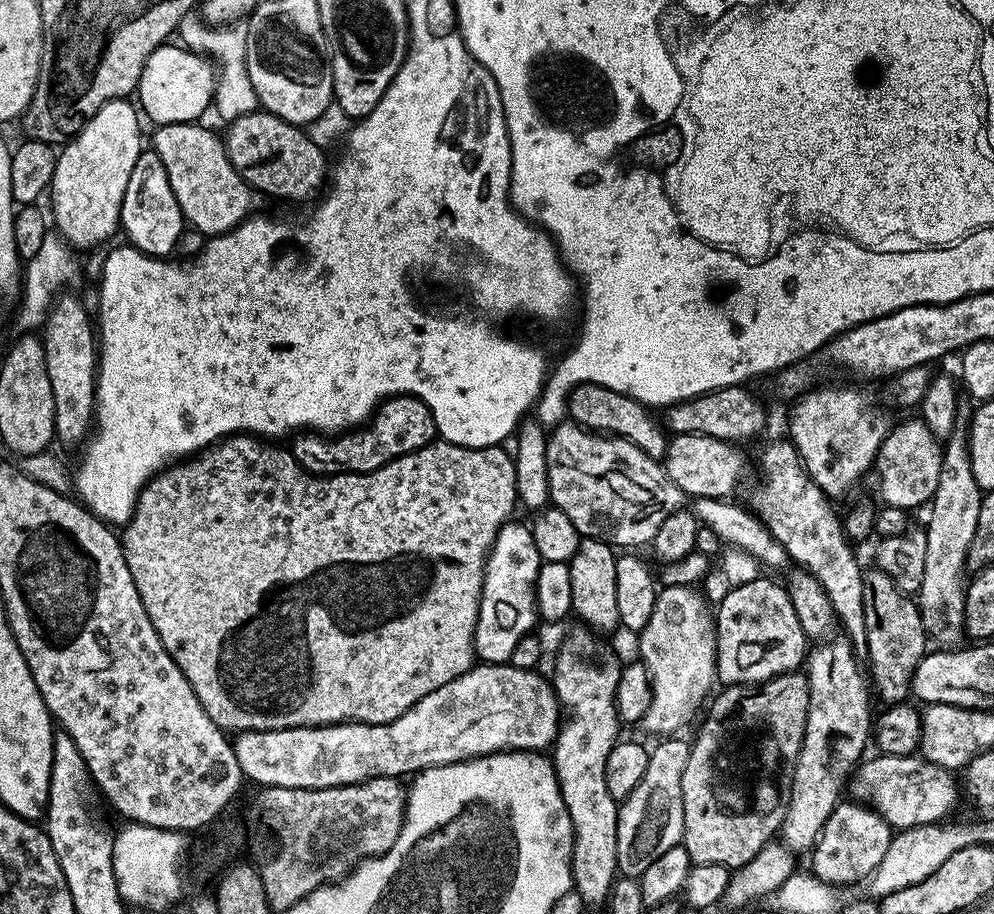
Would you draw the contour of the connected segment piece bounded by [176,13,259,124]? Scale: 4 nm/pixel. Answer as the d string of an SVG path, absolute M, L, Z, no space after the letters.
M188 13L179 24L176 34L179 41L194 53L215 58L219 70L216 81L216 92L213 96L214 110L229 124L242 114L257 111L259 100L254 94L254 86L250 81L249 70L246 68L246 38L248 26L245 21L237 21L231 28L217 28L204 23L197 15Z

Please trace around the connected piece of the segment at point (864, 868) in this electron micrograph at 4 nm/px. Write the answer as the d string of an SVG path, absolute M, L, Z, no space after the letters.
M841 802L826 818L826 826L817 840L815 848L811 849L811 875L818 877L829 886L836 884L856 884L867 881L872 871L886 858L886 850L890 850L890 842L894 830L883 817L873 812L871 808L860 802Z

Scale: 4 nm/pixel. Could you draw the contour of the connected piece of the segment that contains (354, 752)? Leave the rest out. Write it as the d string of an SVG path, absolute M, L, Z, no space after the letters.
M477 663L466 674L446 682L446 686L438 686L426 698L422 698L406 714L394 718L388 724L358 724L345 722L343 724L323 724L322 726L298 726L297 728L283 728L277 732L241 732L235 737L234 747L238 766L242 766L245 777L253 780L256 786L266 788L333 788L334 786L346 786L357 784L370 778L379 776L395 776L397 778L408 778L426 768L441 768L447 764L457 764L463 760L472 760L476 756L490 756L494 752L507 752L509 750L544 750L544 747L555 745L556 735L560 732L562 723L562 705L556 698L556 689L551 683L548 684L539 676L539 671L526 668L513 668L511 663L506 664L485 664Z

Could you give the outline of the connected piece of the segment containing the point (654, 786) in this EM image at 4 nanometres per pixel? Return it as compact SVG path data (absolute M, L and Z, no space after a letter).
M664 738L660 745L648 753L646 774L642 782L630 790L630 794L618 808L618 862L619 875L639 878L666 850L677 847L684 839L686 823L686 797L684 771L688 761L689 741L680 738Z

